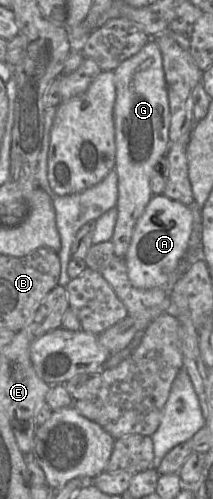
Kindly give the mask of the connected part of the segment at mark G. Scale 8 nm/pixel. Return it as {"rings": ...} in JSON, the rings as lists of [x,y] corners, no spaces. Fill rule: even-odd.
{"rings":[[[150,40],[134,56],[123,61],[114,71],[116,99],[113,108],[115,128],[115,170],[118,176],[117,219],[111,238],[114,254],[124,258],[134,226],[153,196],[150,174],[157,161],[169,148],[170,111],[162,55]]]}

